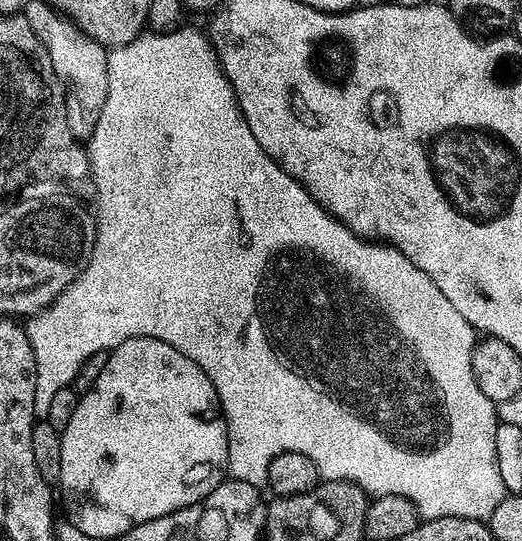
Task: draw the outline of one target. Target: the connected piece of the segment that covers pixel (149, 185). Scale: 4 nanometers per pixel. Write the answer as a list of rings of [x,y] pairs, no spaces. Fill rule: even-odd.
[[[178,28],[172,32],[140,33],[140,36],[134,39],[133,42],[108,51],[106,69],[109,75],[109,89],[106,91],[105,106],[102,107],[97,126],[94,128],[91,139],[87,142],[89,161],[94,173],[98,175],[99,192],[103,192],[103,224],[99,224],[99,248],[95,248],[95,256],[90,263],[91,268],[87,269],[87,276],[83,276],[83,280],[79,280],[79,284],[75,284],[75,288],[67,291],[66,296],[62,298],[56,297],[55,301],[48,304],[43,311],[36,312],[34,316],[26,321],[27,337],[33,346],[33,358],[37,366],[39,388],[47,388],[47,392],[51,392],[51,396],[55,397],[57,390],[61,390],[62,387],[67,385],[74,385],[82,364],[86,362],[90,355],[95,354],[97,351],[116,348],[121,342],[125,342],[134,336],[157,338],[161,342],[181,350],[181,354],[185,354],[193,362],[197,362],[197,366],[201,370],[205,370],[205,374],[213,382],[215,391],[219,395],[219,407],[223,410],[223,418],[227,426],[227,472],[234,479],[249,482],[256,486],[266,485],[269,462],[273,462],[273,458],[277,454],[296,452],[297,454],[305,454],[305,458],[313,458],[313,462],[323,480],[347,480],[350,484],[356,484],[357,487],[362,488],[364,492],[375,498],[400,496],[415,505],[416,512],[419,513],[423,520],[436,520],[446,516],[460,516],[461,518],[473,518],[481,521],[490,518],[493,510],[502,502],[505,495],[501,474],[497,470],[497,450],[495,449],[496,404],[489,398],[485,398],[485,394],[481,394],[481,386],[477,386],[477,378],[473,374],[471,352],[477,343],[475,329],[472,328],[469,322],[465,322],[465,318],[461,318],[461,314],[457,314],[456,308],[449,303],[449,298],[445,298],[445,294],[441,294],[441,290],[437,290],[437,286],[431,281],[429,274],[425,274],[425,270],[413,266],[413,262],[409,262],[409,258],[402,256],[398,250],[390,245],[382,242],[368,242],[352,234],[341,221],[329,215],[280,164],[273,162],[273,158],[269,158],[265,154],[265,150],[261,150],[257,138],[253,138],[253,134],[245,122],[243,111],[239,109],[239,100],[236,98],[230,80],[223,73],[223,67],[219,64],[219,57],[215,55],[210,39],[204,33],[202,36],[197,30],[185,30],[185,28]],[[115,216],[123,216],[123,220],[131,220],[131,224],[127,224],[127,232],[143,232],[143,236],[147,236],[147,244],[151,244],[151,252],[155,252],[155,268],[159,268],[159,272],[163,272],[163,280],[159,280],[159,284],[151,284],[151,292],[139,292],[139,296],[127,296],[127,300],[143,300],[143,296],[151,296],[151,300],[155,300],[155,304],[147,304],[147,308],[175,308],[175,316],[147,316],[147,320],[143,320],[143,324],[151,324],[151,328],[107,328],[107,336],[103,336],[103,324],[107,324],[107,292],[99,292],[99,288],[103,288],[103,240],[107,240],[107,244],[111,244],[111,232],[115,232]]]

